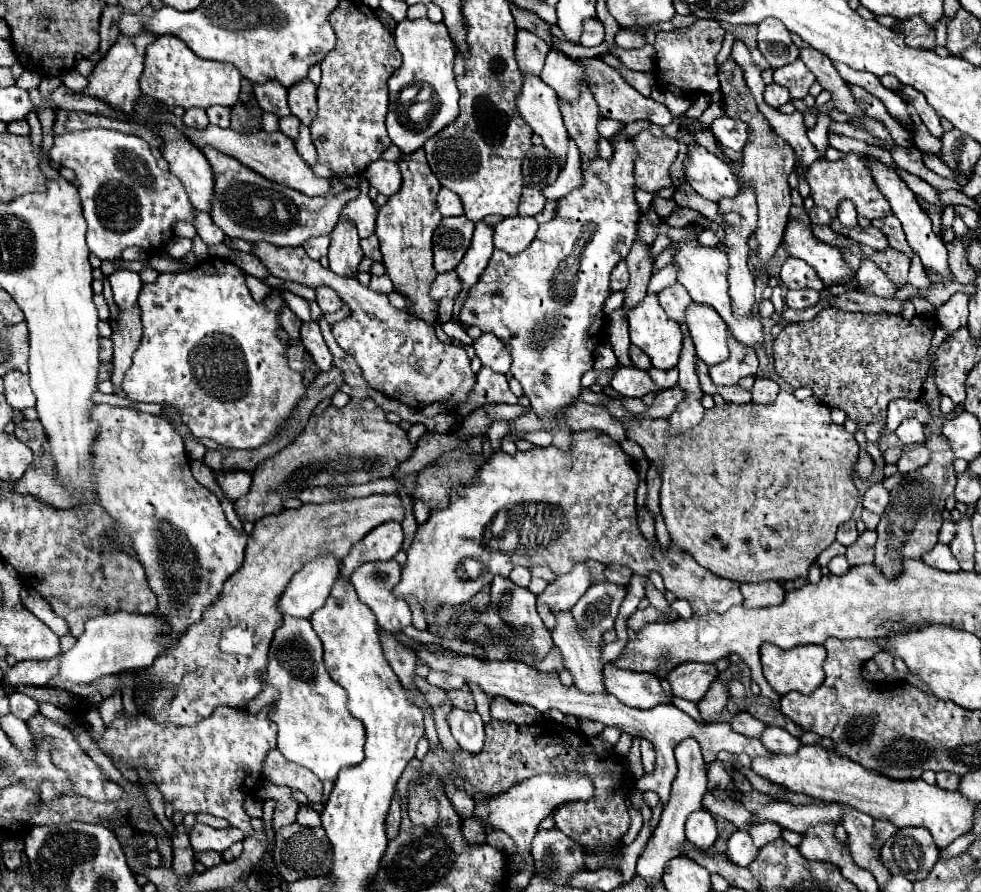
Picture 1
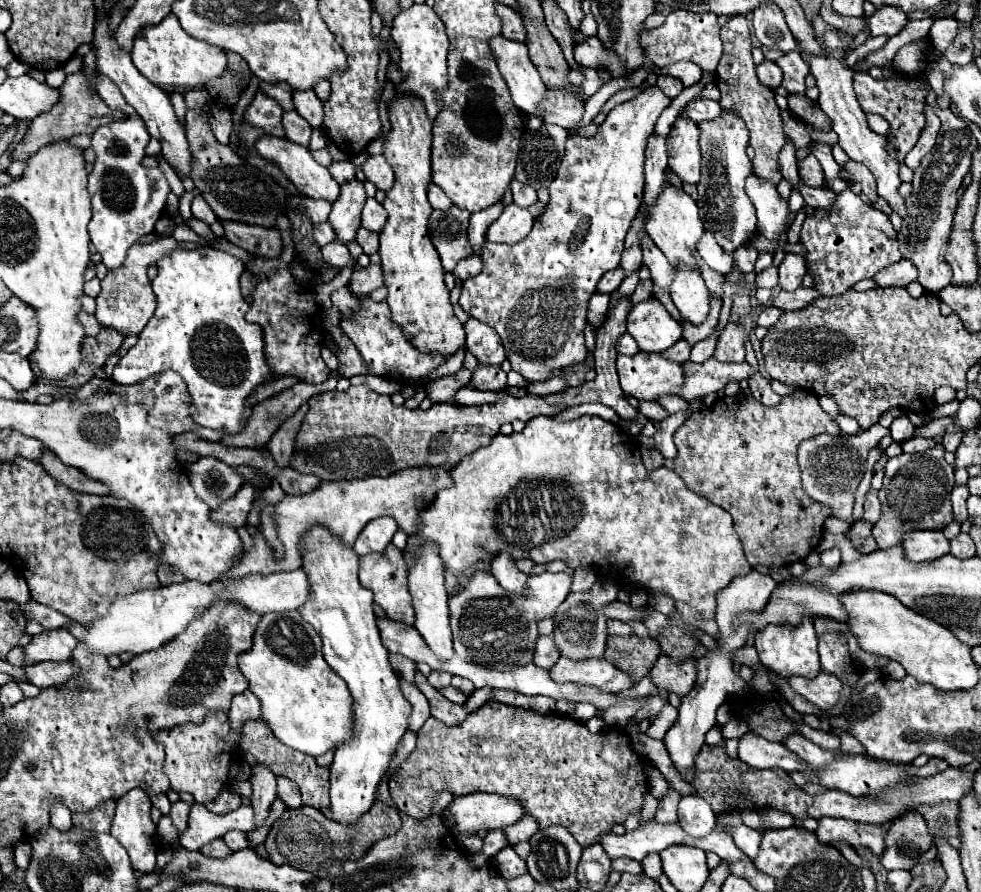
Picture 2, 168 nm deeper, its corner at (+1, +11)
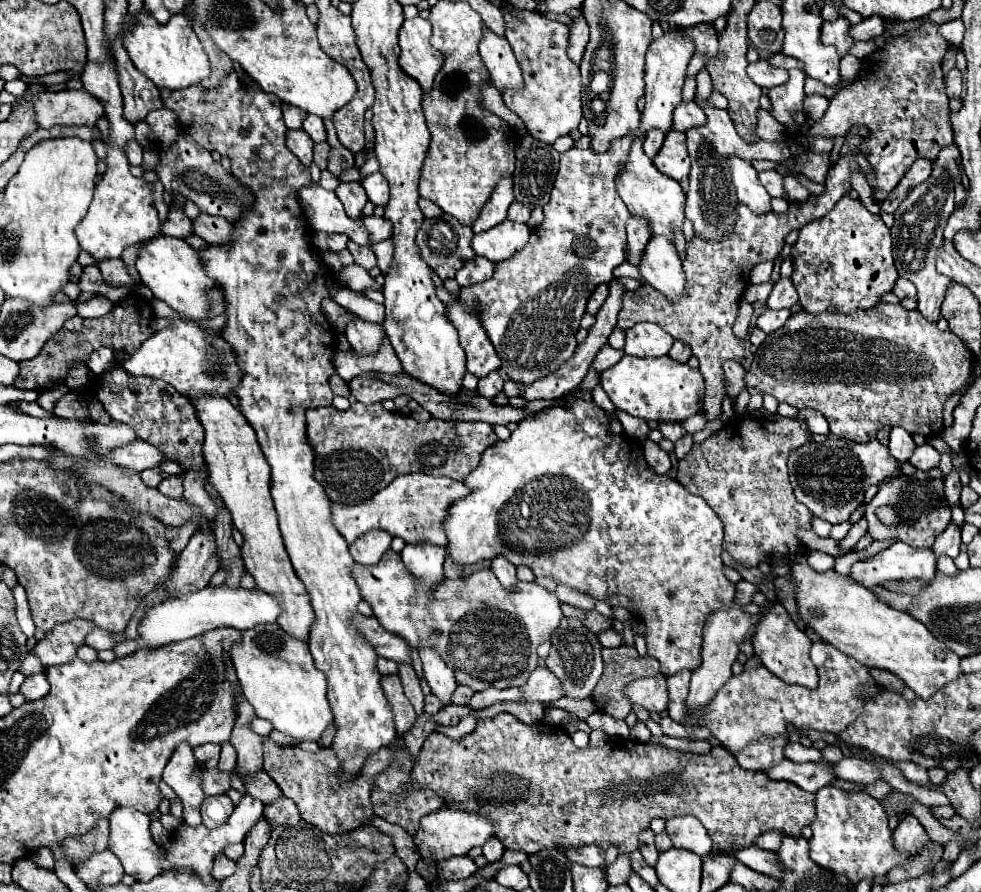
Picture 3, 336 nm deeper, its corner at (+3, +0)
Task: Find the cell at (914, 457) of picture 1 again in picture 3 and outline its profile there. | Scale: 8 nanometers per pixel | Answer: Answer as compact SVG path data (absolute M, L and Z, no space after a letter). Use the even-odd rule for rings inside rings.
M923 444L923 446L917 446L913 456L909 458L909 462L919 468L919 470L931 470L931 468L937 468L939 466L939 460L941 460L941 454L931 446L931 444Z

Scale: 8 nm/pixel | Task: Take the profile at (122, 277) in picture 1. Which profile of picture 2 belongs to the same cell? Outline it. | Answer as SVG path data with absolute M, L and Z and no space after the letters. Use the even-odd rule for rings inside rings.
M101 77L97 89L109 107L129 113L129 119L101 125L91 133L91 149L95 151L95 163L87 187L93 207L89 235L91 243L103 257L103 263L107 265L107 269L113 271L123 265L127 249L139 237L153 233L153 227L165 209L165 201L171 189L161 169L149 169L141 165L145 157L145 147L151 139L141 117L135 113L133 107L125 103L123 95L109 77Z

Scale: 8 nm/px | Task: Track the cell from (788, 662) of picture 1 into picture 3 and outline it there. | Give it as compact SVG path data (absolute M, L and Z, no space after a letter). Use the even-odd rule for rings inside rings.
M771 602L765 610L765 614L761 616L761 620L755 626L755 634L751 638L755 654L761 658L761 664L773 672L775 676L779 676L783 682L787 684L799 684L805 688L817 688L817 668L813 666L811 658L809 658L809 648L811 648L811 640L807 638L807 634L803 630L799 630L795 626L795 622L791 620L789 612L777 604Z

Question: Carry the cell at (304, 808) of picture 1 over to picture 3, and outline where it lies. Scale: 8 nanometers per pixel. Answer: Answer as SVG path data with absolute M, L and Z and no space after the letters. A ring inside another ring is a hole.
M257 772L255 776L251 776L247 782L245 782L245 790L249 796L253 798L259 798L263 800L265 804L267 802L273 802L277 798L283 796L283 792L277 788L277 784L273 784L273 780L267 776L267 772Z

